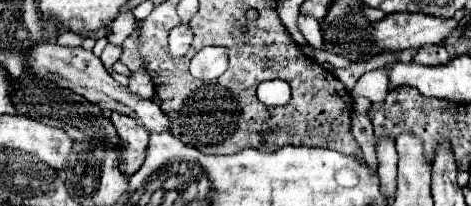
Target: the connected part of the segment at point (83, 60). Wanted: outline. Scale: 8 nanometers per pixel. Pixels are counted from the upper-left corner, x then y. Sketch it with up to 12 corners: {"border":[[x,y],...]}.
{"border":[[44,42],[32,74],[164,132],[170,120],[82,48]]}

